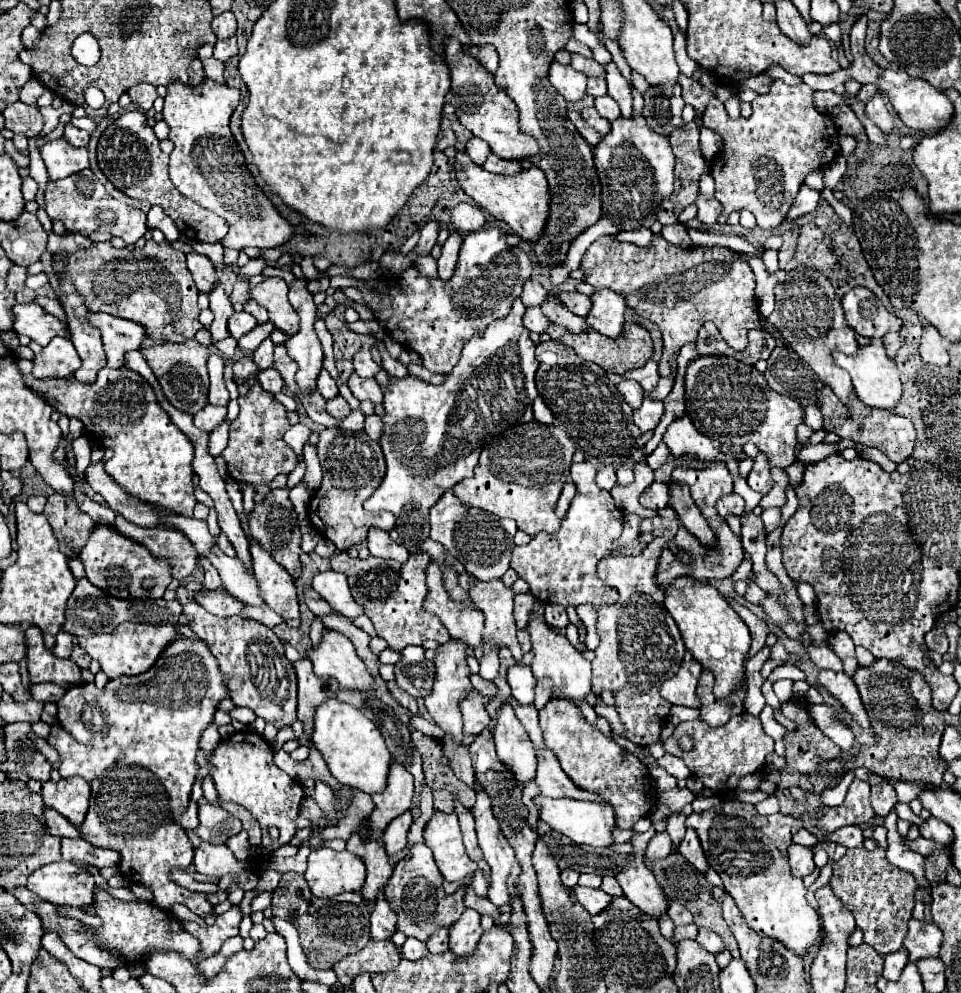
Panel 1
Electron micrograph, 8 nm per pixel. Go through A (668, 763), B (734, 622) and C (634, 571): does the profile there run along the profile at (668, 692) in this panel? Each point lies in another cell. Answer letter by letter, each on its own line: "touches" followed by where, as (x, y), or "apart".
A: apart
B: touches (699, 663)
C: touches (663, 683)

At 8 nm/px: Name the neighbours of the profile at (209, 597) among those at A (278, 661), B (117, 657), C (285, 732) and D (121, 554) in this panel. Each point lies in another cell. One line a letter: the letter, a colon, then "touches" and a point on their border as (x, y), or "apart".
A: touches (211, 612)
B: apart
C: apart
D: apart

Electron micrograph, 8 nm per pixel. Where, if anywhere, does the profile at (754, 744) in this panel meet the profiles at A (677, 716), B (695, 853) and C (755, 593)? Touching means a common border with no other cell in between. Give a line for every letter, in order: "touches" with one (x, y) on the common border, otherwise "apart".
A: touches (687, 720)
B: apart
C: apart

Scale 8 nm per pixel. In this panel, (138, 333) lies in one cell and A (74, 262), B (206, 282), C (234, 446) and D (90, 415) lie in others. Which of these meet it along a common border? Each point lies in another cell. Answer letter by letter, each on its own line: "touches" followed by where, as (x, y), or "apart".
A: touches (121, 318)
B: apart
C: apart
D: touches (114, 368)

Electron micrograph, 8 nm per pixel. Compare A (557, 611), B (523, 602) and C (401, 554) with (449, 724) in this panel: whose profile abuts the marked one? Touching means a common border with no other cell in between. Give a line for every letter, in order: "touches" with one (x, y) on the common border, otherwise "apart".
A: apart
B: apart
C: apart

